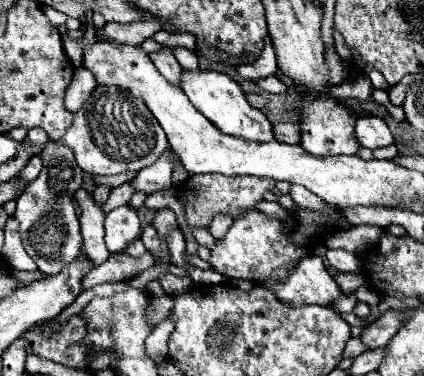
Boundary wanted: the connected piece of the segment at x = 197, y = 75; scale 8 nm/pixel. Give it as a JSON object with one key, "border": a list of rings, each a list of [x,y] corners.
{"border":[[[183,71],[181,89],[189,97],[189,101],[203,113],[221,133],[243,137],[247,141],[273,141],[273,127],[269,119],[259,113],[259,109],[251,107],[243,89],[229,77],[219,71]]]}

